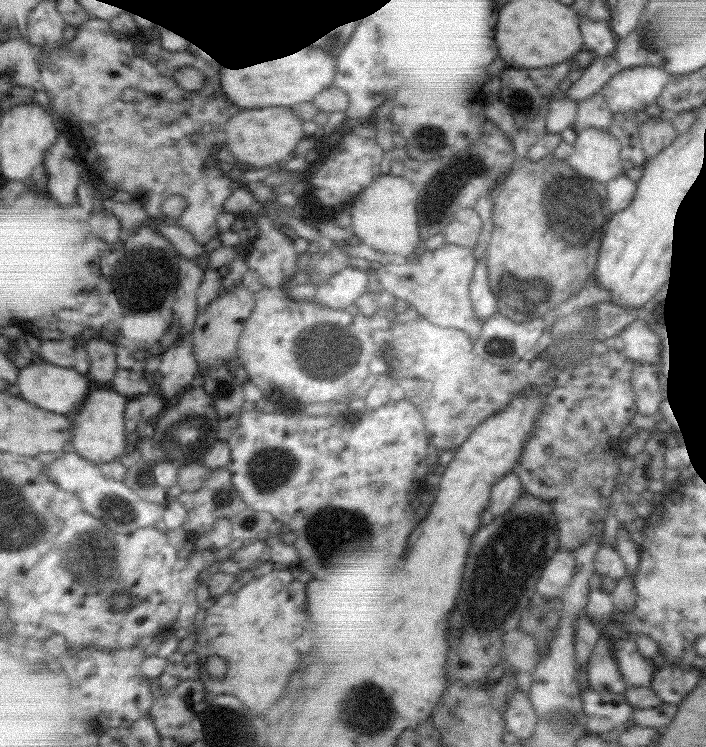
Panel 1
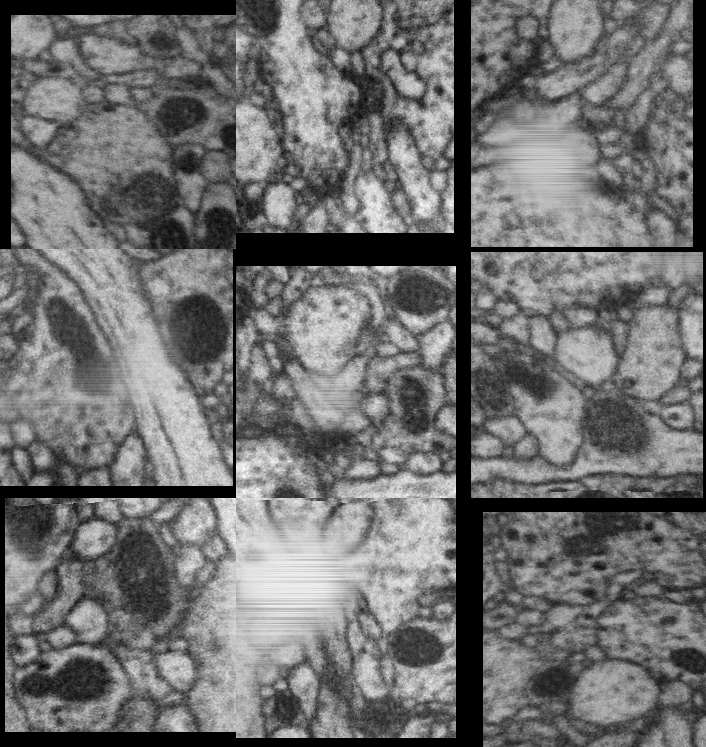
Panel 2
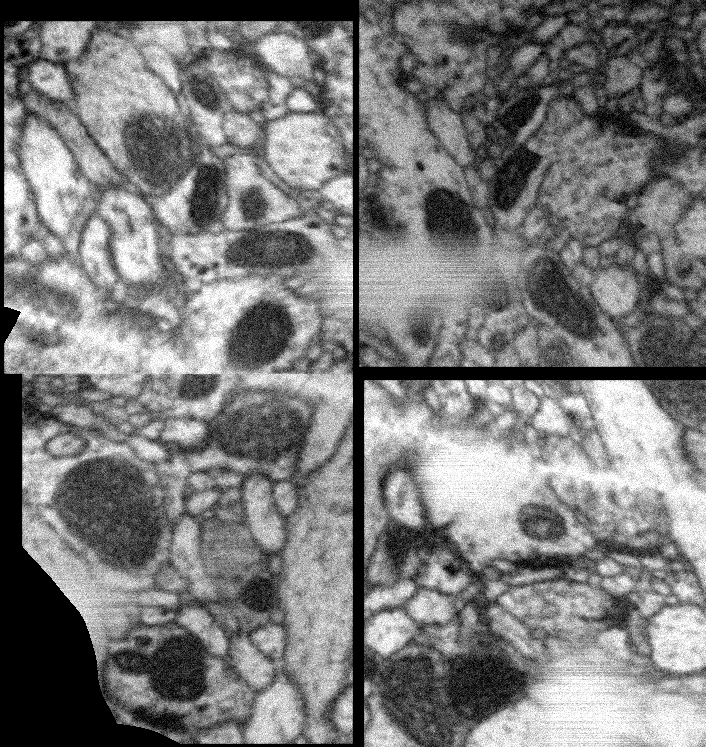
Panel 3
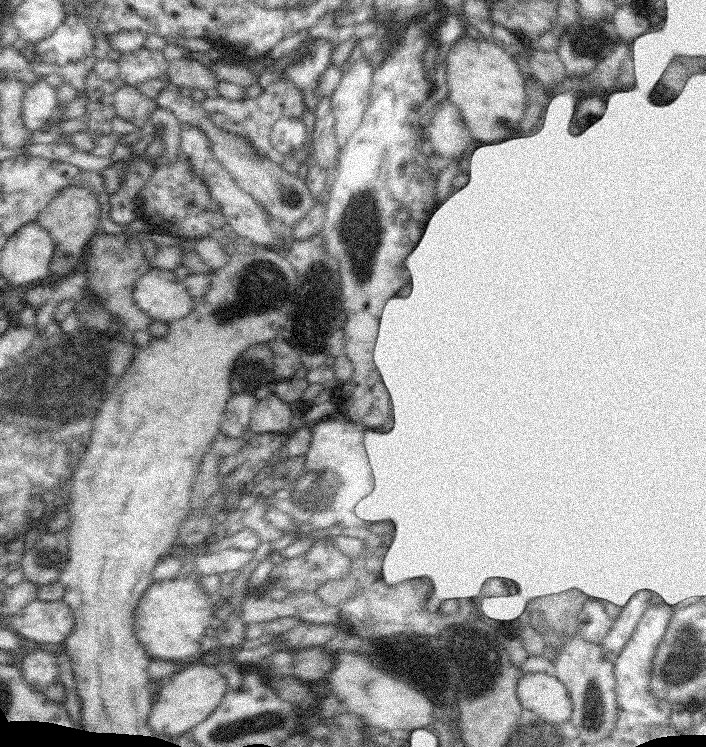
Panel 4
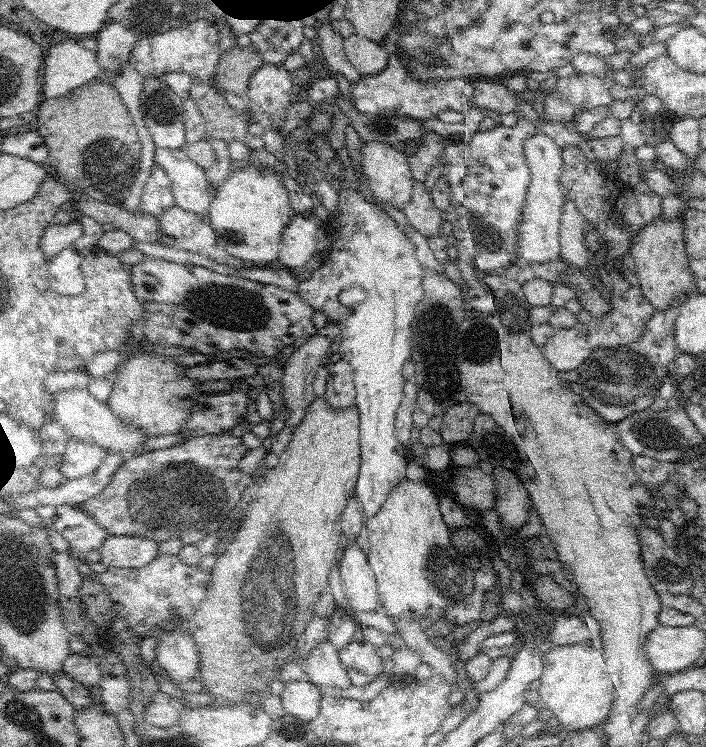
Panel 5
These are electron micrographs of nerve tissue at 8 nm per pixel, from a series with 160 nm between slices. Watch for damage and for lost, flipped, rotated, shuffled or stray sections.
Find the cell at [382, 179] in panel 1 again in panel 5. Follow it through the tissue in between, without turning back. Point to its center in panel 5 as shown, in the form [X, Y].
[246, 221]

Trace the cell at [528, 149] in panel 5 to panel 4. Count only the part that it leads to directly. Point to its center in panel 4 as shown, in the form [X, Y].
[244, 217]

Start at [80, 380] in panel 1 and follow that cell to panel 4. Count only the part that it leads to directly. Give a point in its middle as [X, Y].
[161, 295]

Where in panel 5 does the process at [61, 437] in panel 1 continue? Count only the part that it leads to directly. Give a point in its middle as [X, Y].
[662, 270]

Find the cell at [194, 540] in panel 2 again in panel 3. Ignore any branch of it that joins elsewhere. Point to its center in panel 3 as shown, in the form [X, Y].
[331, 420]

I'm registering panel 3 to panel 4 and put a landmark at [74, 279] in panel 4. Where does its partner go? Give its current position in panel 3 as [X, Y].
[679, 287]

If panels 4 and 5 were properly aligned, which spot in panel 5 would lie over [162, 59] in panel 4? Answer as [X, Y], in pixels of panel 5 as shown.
[577, 91]

